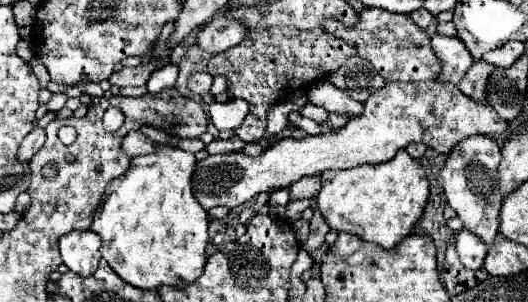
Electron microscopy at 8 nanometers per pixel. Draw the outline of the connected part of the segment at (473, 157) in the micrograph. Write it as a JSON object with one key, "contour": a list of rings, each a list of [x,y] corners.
{"contour":[[[472,135],[452,149],[440,173],[448,205],[462,219],[464,227],[470,229],[476,237],[480,237],[488,245],[492,245],[498,239],[498,215],[502,207],[502,193],[498,185],[498,163],[500,163],[498,141],[486,135]]]}

